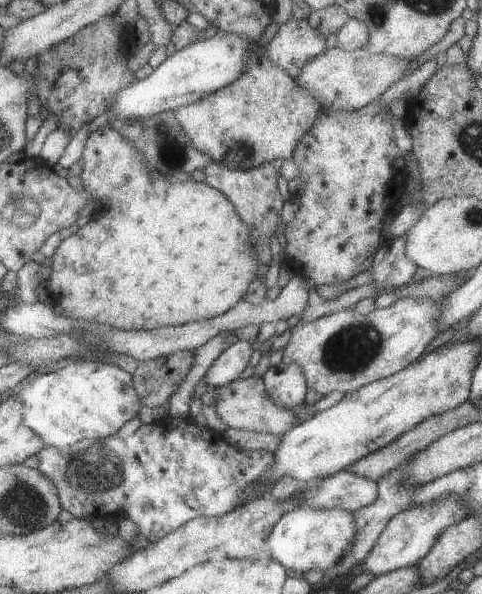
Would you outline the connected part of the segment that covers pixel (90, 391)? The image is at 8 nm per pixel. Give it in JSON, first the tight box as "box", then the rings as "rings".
{"box":[16,360,143,448],"rings":[[[87,360],[74,362],[54,370],[52,374],[38,374],[24,389],[16,395],[21,404],[22,422],[42,438],[45,447],[68,448],[72,444],[86,439],[101,440],[117,435],[118,431],[128,420],[137,417],[143,407],[140,396],[136,393],[132,382],[132,375],[122,370],[119,364],[112,362],[89,362]]]}

